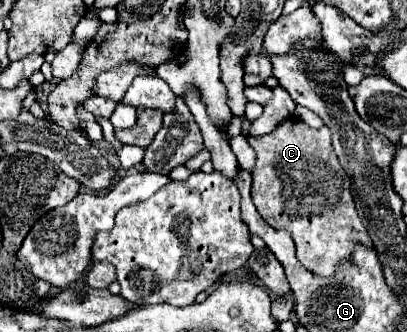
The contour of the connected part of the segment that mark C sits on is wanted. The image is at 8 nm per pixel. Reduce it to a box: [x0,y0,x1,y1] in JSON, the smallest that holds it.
[248,118,372,278]

